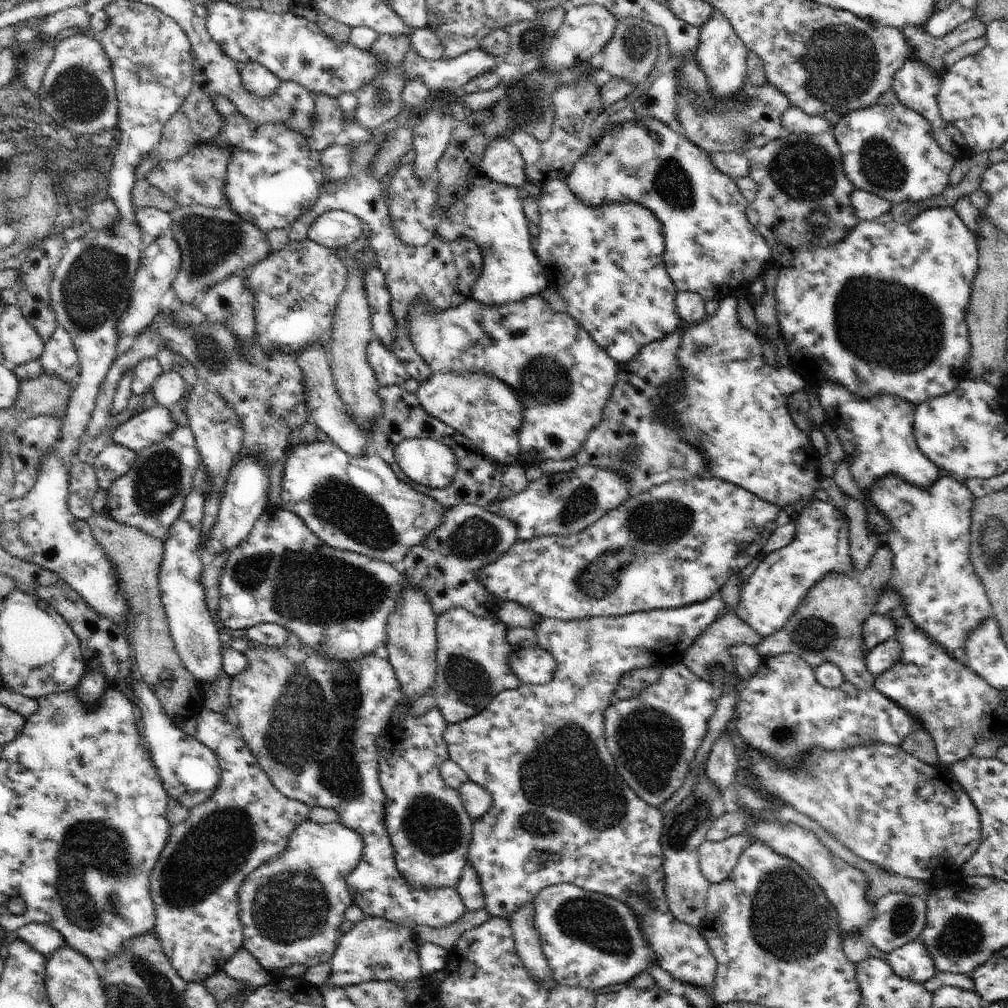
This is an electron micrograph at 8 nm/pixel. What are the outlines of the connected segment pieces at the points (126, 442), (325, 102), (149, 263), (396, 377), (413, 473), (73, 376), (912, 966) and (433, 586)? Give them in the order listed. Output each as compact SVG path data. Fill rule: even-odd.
M156 404L120 426L115 426L110 443L139 453L166 438L176 428L178 425L170 417L169 408Z
M316 93L313 101L317 114L317 126L307 139L311 149L323 151L335 144L334 140L342 130L343 114L336 97L326 93Z
M172 231L155 240L148 240L139 258L139 265L131 288L130 302L126 312L120 317L117 324L119 338L134 334L138 336L152 322L161 311L160 300L170 290L173 280L178 274L181 265L181 248Z
M379 340L370 341L365 351L381 387L403 385L406 382L409 377L408 371L402 366L396 355Z
M404 439L394 449L396 464L418 484L446 488L458 470L456 453L441 440Z
M56 327L38 360L44 367L45 373L59 376L65 381L78 380L81 364L77 350L68 331L62 327Z
M920 940L906 943L888 953L886 962L900 978L920 984L937 973L931 956Z
M454 505L443 512L442 520L432 532L415 544L395 567L410 582L416 583L432 603L433 611L437 618L446 611L455 608L465 608L470 614L485 619L497 618L498 611L502 608L503 601L492 596L478 581L475 572L484 566L493 563L516 542L517 528L509 520L502 518L494 509L483 509L478 505Z

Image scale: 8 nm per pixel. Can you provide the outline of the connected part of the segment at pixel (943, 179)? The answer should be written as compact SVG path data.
M876 102L865 109L847 112L830 131L838 141L844 172L858 190L877 194L880 198L897 205L906 201L918 202L938 196L952 184L949 176L956 159L940 148L930 122L919 112L900 102L897 105L883 105Z

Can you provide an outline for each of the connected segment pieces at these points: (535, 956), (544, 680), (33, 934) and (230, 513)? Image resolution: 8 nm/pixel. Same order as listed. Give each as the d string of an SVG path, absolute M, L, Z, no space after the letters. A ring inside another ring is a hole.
M527 904L517 910L510 918L514 931L515 945L529 977L535 983L546 985L550 989L557 987L552 969L544 956L541 940L533 923L533 904Z
M540 646L514 647L509 657L512 670L524 685L548 684L554 678L556 660Z
M28 923L27 925L21 926L16 931L16 934L18 938L22 939L30 948L42 953L47 958L57 948L66 945L60 932L50 925Z
M255 455L245 457L234 465L227 476L223 488L223 497L217 519L205 540L204 561L212 562L219 554L229 553L243 540L246 540L258 517L265 511L268 504L268 488L270 486L270 469L262 465Z

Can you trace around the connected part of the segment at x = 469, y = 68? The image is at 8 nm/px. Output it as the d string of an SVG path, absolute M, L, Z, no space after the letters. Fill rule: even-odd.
M414 49L407 52L406 58L403 60L403 71L407 76L407 80L417 79L418 77L428 85L432 94L437 94L438 91L449 90L459 93L460 89L472 79L479 77L484 73L496 73L496 67L504 64L504 59L501 56L492 55L482 49L474 49L456 57L452 60L444 58L435 61L423 59Z

